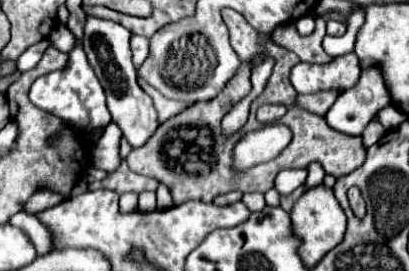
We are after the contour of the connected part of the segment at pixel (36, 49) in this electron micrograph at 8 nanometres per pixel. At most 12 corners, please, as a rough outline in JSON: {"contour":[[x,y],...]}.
{"contour":[[49,38],[28,46],[16,60],[18,70],[34,68],[44,50]]}

